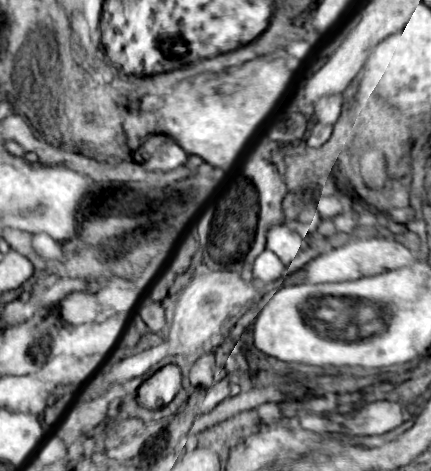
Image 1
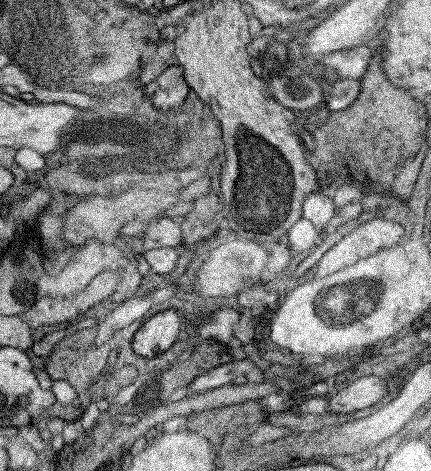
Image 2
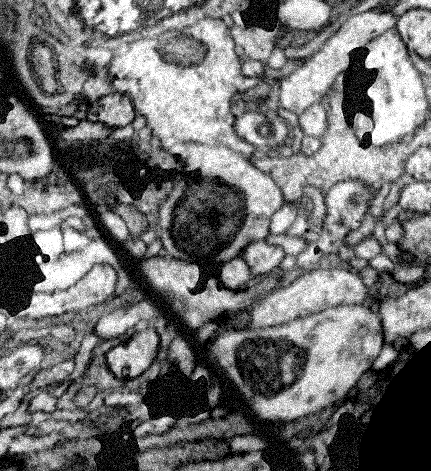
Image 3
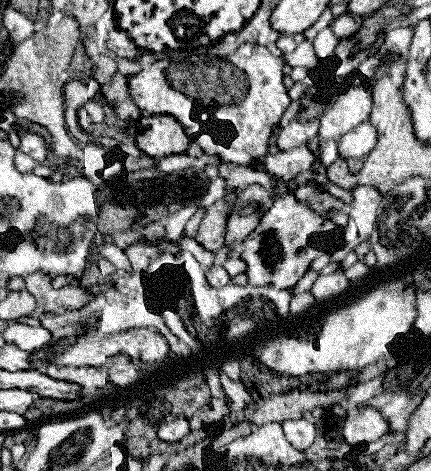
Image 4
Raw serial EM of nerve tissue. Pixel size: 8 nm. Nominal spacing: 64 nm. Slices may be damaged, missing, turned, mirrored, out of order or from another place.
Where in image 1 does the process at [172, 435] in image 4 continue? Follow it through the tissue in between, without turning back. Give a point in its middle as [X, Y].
[220, 391]

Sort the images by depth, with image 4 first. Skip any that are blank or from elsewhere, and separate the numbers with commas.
4, 3, 1, 2

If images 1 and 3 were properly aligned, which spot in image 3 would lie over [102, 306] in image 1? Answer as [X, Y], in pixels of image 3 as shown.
[65, 243]

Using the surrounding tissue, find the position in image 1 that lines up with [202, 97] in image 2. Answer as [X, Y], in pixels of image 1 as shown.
[211, 160]

